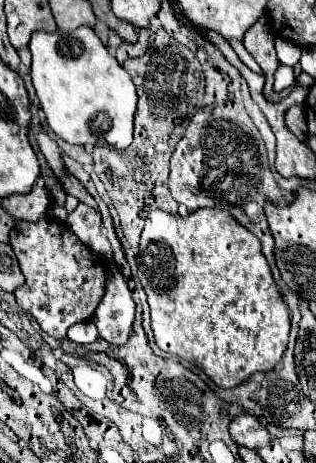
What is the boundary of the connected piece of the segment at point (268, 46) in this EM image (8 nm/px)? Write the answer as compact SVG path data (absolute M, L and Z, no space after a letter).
M261 17L261 19L251 27L251 31L247 31L247 37L245 37L245 41L243 41L245 49L253 55L253 59L257 59L257 63L259 63L261 69L263 69L265 77L263 93L266 99L272 102L279 102L287 97L295 87L295 84L292 85L290 89L282 92L277 93L274 91L273 73L275 73L275 69L279 67L279 61L277 61L273 43L275 43L275 35L273 35L273 31L271 31L269 17Z

